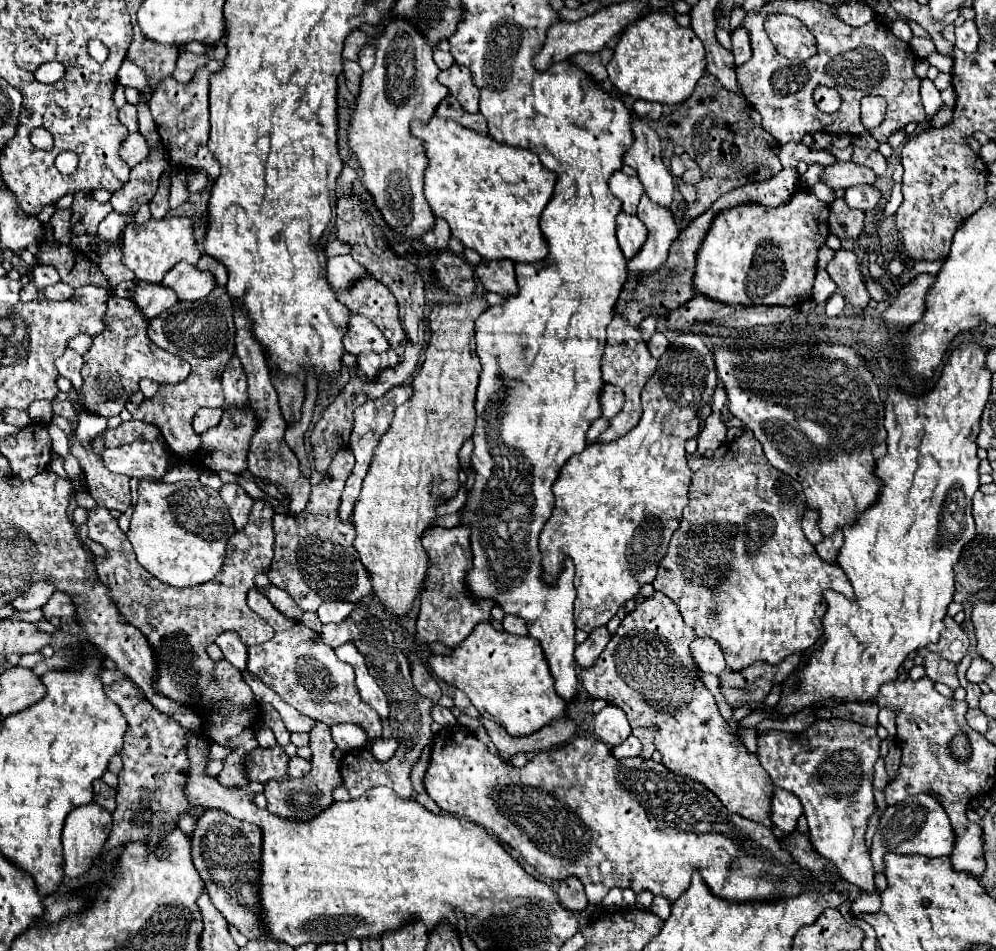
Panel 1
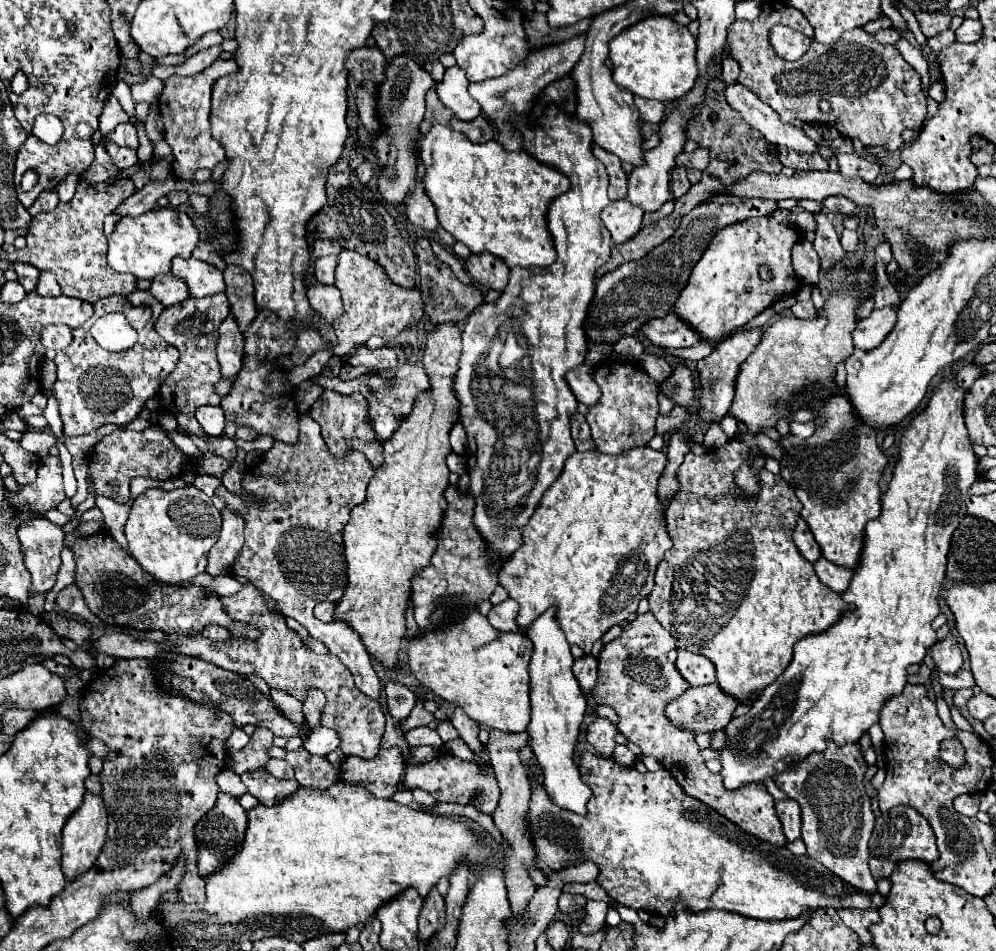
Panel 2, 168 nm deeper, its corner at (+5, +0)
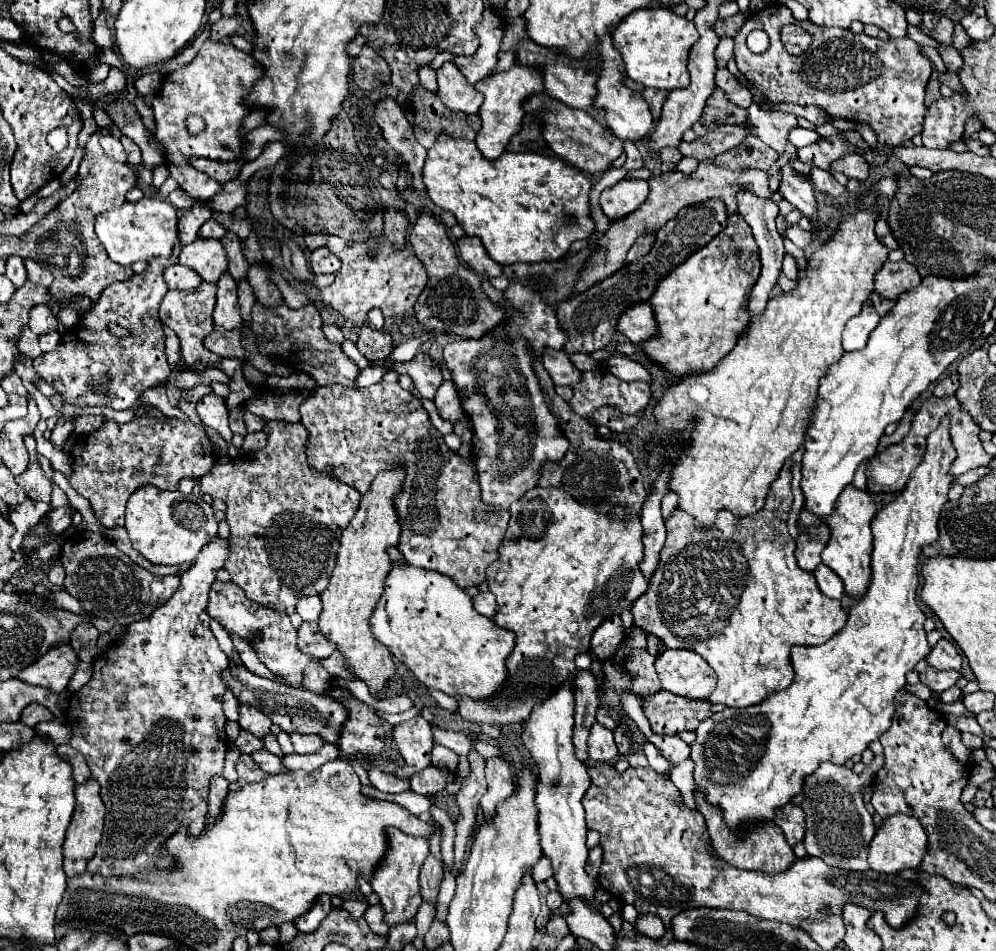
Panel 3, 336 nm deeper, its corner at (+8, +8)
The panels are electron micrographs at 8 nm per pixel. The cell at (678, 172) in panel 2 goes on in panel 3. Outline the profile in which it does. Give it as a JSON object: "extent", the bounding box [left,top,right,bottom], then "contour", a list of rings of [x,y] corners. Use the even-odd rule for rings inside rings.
{"extent":[660,147,682,165],"contour":[[[666,147],[666,149],[662,149],[662,153],[660,153],[660,157],[662,157],[662,163],[668,163],[668,165],[678,165],[678,161],[682,159],[682,153],[680,153],[680,149],[674,149],[674,147]]]}

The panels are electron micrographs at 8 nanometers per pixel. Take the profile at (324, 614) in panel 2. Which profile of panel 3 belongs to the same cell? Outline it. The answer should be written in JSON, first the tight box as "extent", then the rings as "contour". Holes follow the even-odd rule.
{"extent":[296,597,322,621],"contour":[[[302,597],[296,607],[298,607],[298,615],[300,615],[304,621],[318,621],[320,611],[322,611],[320,597]]]}

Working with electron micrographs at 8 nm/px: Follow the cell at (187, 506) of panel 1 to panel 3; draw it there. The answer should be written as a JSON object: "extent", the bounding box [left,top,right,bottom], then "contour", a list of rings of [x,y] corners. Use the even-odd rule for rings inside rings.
{"extent":[126,485,218,565],"contour":[[[144,485],[132,493],[126,505],[126,531],[138,553],[158,565],[192,563],[212,535],[218,531],[214,509],[196,493],[164,491],[154,485]]]}

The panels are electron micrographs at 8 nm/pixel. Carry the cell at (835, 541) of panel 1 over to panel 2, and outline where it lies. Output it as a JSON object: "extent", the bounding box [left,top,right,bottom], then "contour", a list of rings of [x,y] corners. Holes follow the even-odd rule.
{"extent":[815,557,853,593],"contour":[[[821,557],[815,563],[815,573],[819,577],[819,581],[829,587],[835,593],[843,593],[849,587],[849,581],[853,577],[853,573],[849,573],[847,569],[841,569],[837,565],[833,565],[831,561],[825,561],[825,557]]]}

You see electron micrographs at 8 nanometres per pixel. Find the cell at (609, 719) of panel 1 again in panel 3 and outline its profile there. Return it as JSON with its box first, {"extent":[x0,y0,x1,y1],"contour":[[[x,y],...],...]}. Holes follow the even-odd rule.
{"extent":[588,723,618,763],"contour":[[[594,723],[588,737],[588,755],[598,763],[608,763],[618,757],[618,749],[614,745],[614,733],[600,723]]]}

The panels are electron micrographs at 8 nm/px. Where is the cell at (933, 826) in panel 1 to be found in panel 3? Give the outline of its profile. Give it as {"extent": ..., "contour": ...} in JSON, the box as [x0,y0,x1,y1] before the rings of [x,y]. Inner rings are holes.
{"extent":[868,813,926,873],"contour":[[[894,813],[894,817],[886,817],[882,825],[876,829],[876,835],[870,843],[868,865],[878,873],[896,873],[900,869],[918,869],[920,861],[926,853],[926,831],[916,817]]]}

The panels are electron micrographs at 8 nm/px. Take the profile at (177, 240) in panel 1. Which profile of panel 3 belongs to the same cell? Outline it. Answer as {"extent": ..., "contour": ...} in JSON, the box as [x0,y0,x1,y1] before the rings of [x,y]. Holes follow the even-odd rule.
{"extent":[96,197,178,265],"contour":[[[144,197],[138,203],[124,203],[118,209],[104,211],[96,219],[96,235],[102,241],[108,257],[118,265],[132,265],[138,259],[170,257],[178,245],[178,213],[172,203],[158,197]]]}

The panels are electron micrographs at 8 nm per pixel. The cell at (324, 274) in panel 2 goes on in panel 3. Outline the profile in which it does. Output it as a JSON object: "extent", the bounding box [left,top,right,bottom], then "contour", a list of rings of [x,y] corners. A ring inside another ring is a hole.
{"extent":[310,247,340,275],"contour":[[[320,247],[310,253],[310,265],[316,275],[334,273],[340,267],[340,259],[336,255],[332,255],[328,247]]]}

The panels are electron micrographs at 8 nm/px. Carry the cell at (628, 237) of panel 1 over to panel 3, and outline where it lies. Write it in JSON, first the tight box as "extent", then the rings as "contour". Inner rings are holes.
{"extent":[600,179,648,221],"contour":[[[644,179],[618,181],[614,187],[608,187],[600,195],[600,207],[610,221],[618,221],[634,209],[638,209],[648,195],[648,183]]]}

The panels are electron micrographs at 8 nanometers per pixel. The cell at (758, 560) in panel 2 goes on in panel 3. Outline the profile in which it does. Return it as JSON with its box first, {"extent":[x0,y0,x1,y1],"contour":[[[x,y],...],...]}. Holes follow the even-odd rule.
{"extent":[632,467,848,707],"contour":[[[786,467],[770,485],[764,509],[750,517],[734,517],[724,509],[710,529],[698,529],[688,513],[674,509],[666,521],[668,537],[660,551],[658,569],[652,573],[648,591],[632,605],[634,625],[654,633],[670,649],[690,649],[708,661],[718,677],[716,689],[708,697],[712,703],[750,707],[764,701],[768,693],[788,687],[794,677],[790,649],[794,645],[826,643],[848,619],[848,611],[842,603],[826,597],[818,589],[814,573],[806,573],[794,557],[796,543],[786,525],[794,499],[790,483],[792,473]]]}

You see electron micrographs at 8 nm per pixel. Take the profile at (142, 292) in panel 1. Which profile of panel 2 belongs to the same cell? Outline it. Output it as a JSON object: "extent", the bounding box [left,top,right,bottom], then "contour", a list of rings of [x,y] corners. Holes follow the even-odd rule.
{"extent":[149,273,189,307],"contour":[[[165,273],[165,275],[157,275],[153,279],[149,293],[157,301],[161,301],[165,307],[169,307],[169,305],[185,301],[189,297],[189,287],[187,287],[185,279],[175,277],[173,273]]]}

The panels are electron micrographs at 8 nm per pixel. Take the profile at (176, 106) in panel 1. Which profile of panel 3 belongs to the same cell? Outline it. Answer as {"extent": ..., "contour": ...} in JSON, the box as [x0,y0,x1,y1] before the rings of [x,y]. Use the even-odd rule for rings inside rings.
{"extent":[152,39,262,201],"contour":[[[206,39],[198,55],[186,67],[164,77],[162,89],[152,101],[156,137],[166,151],[170,175],[196,201],[208,201],[220,189],[220,183],[210,179],[206,173],[196,171],[196,167],[190,165],[192,157],[212,157],[218,161],[234,161],[240,157],[242,147],[238,129],[242,117],[248,113],[248,107],[242,105],[240,97],[250,91],[250,85],[260,75],[262,71],[250,53],[244,53],[234,45]],[[190,115],[200,115],[204,119],[206,129],[202,133],[190,135],[186,129],[186,119]]]}

